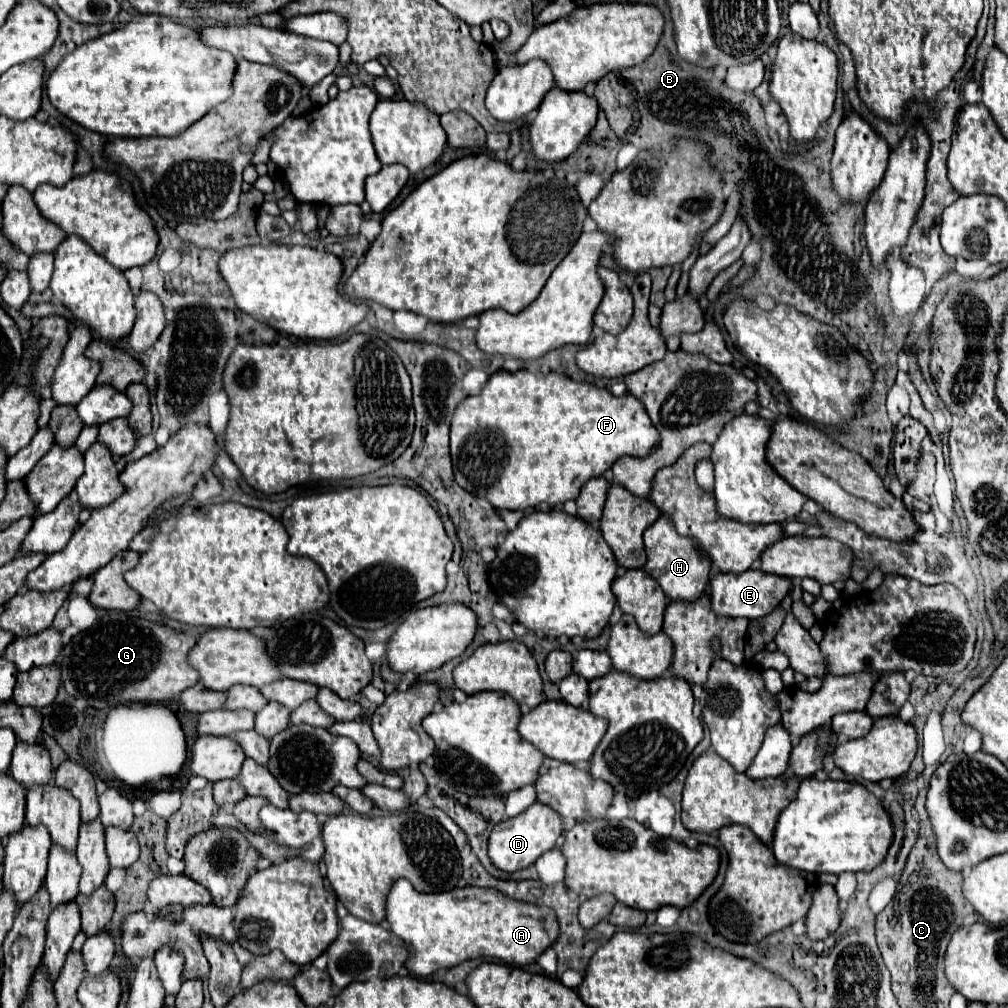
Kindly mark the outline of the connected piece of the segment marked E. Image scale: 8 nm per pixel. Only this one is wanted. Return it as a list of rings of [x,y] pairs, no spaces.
[[[747,570],[741,574],[715,574],[709,584],[711,606],[715,614],[721,616],[743,616],[749,620],[767,616],[793,588],[789,578],[777,578],[773,574],[761,574],[759,570]]]

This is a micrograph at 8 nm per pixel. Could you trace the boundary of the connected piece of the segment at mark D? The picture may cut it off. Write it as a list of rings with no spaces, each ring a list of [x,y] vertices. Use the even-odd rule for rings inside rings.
[[[535,802],[525,812],[521,812],[519,816],[509,818],[505,822],[499,822],[493,828],[491,838],[489,838],[489,858],[503,872],[523,870],[523,868],[531,866],[541,854],[555,848],[561,834],[563,834],[561,816],[557,812],[553,812],[549,806]]]

